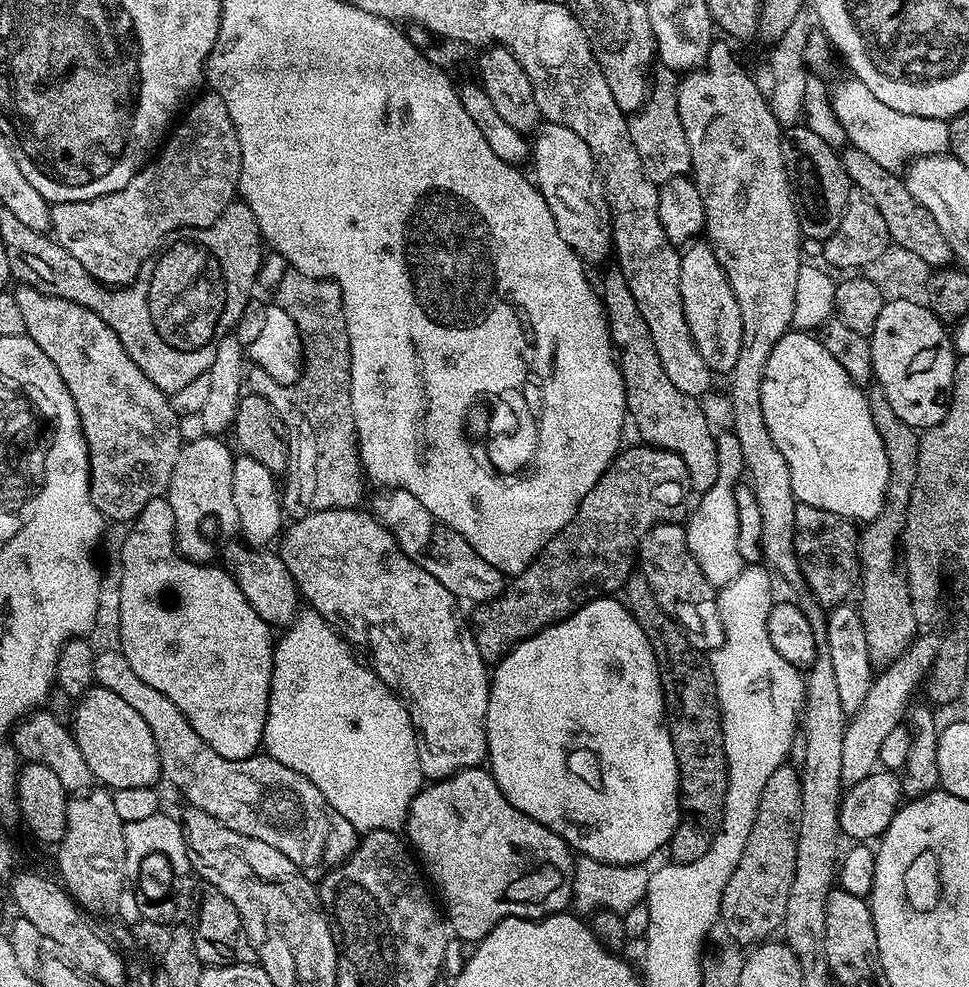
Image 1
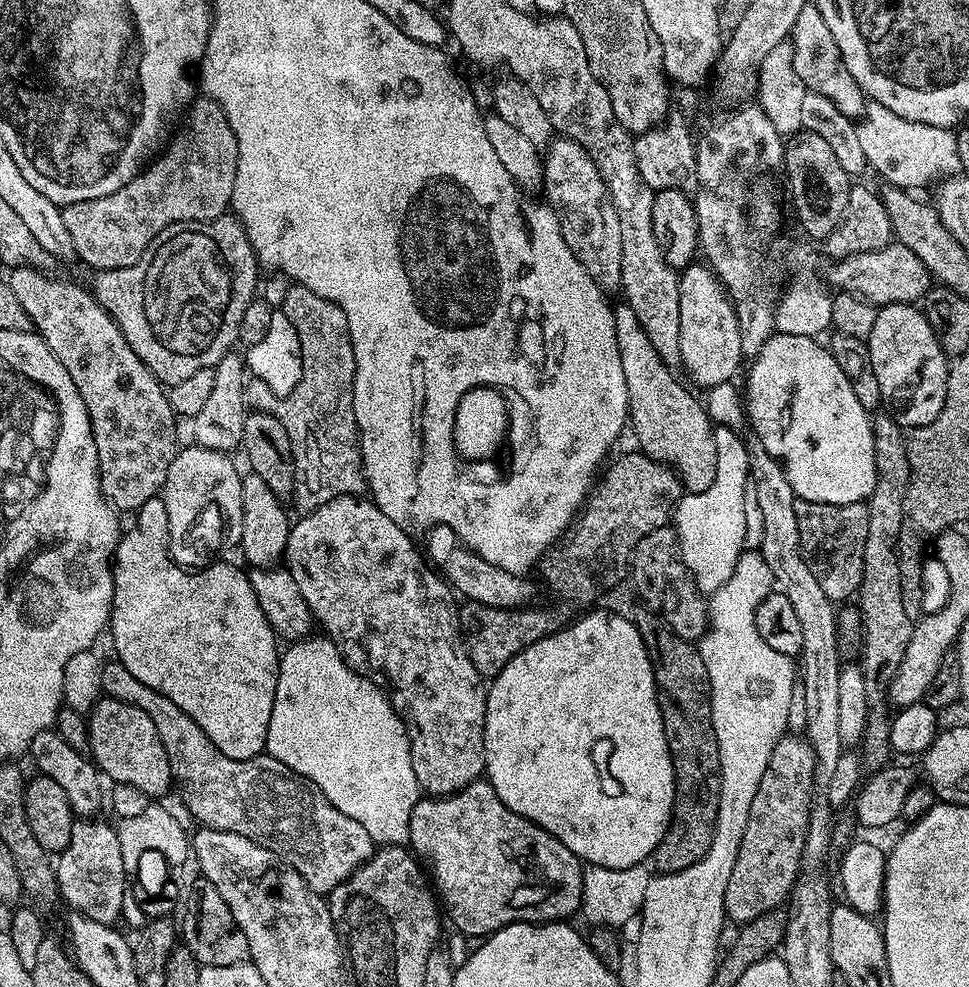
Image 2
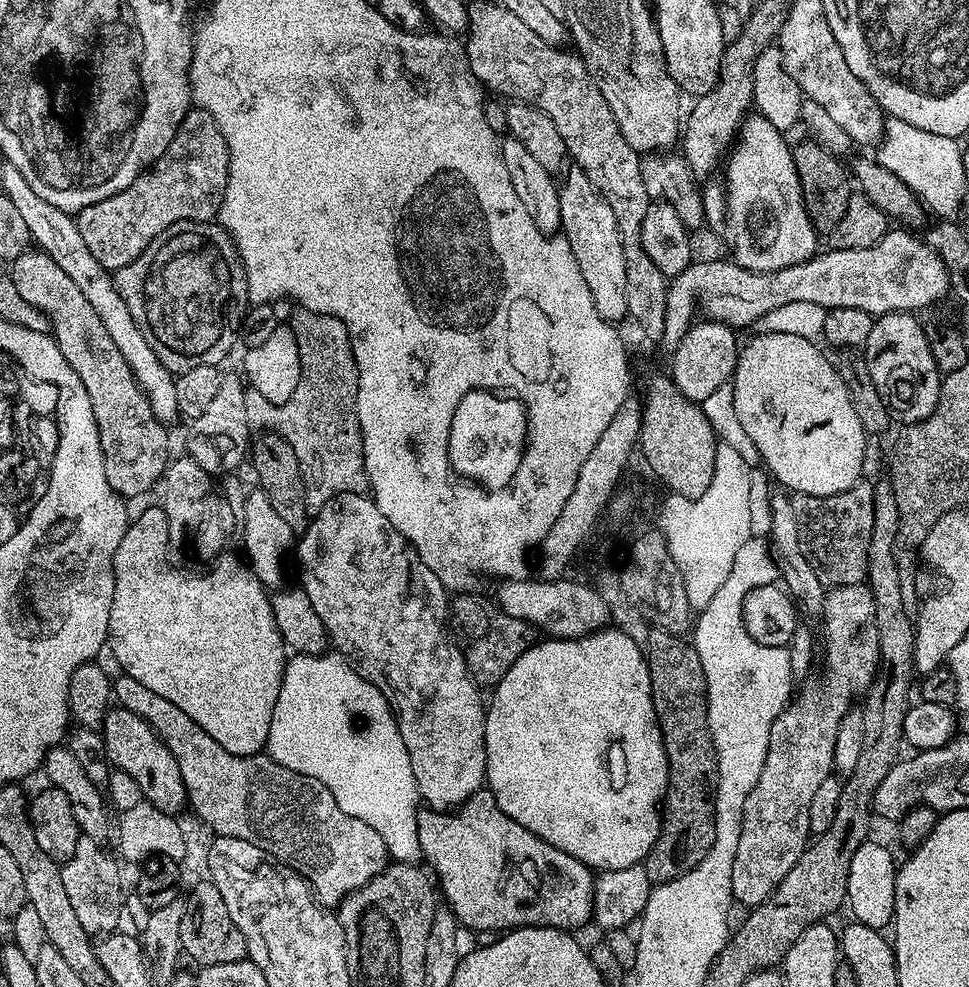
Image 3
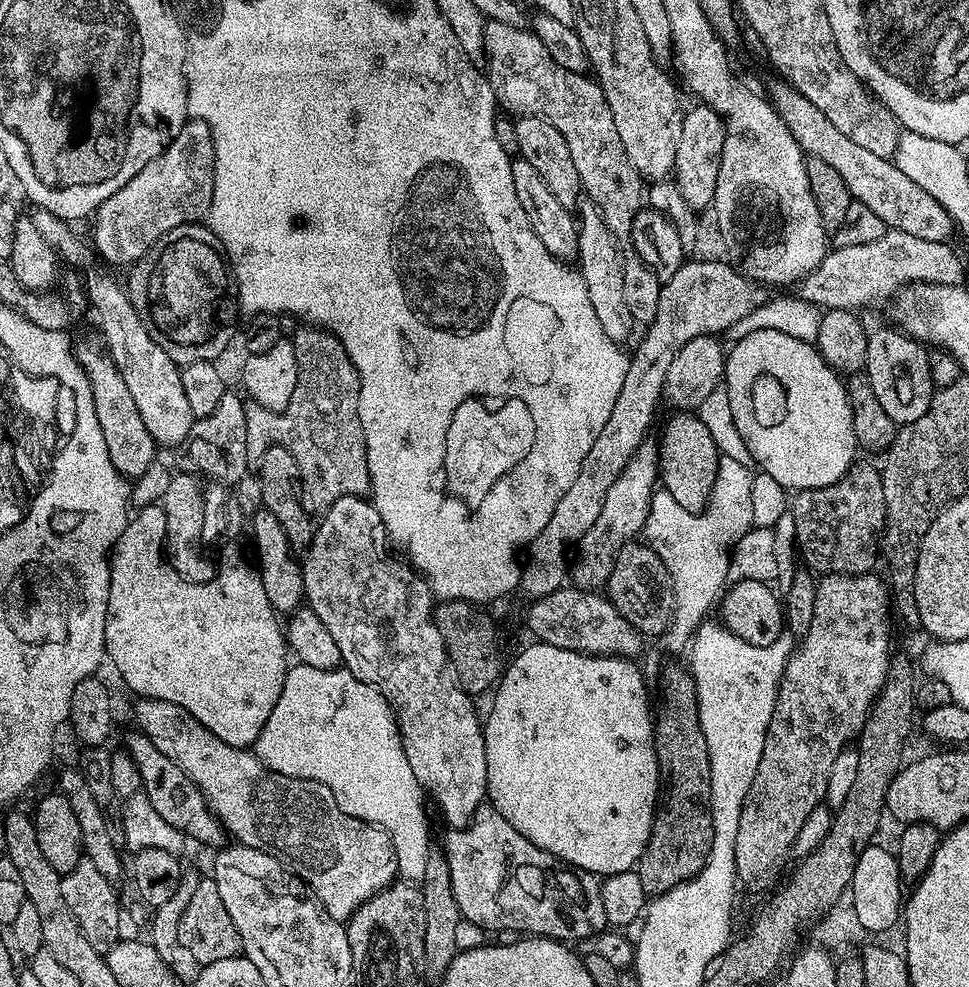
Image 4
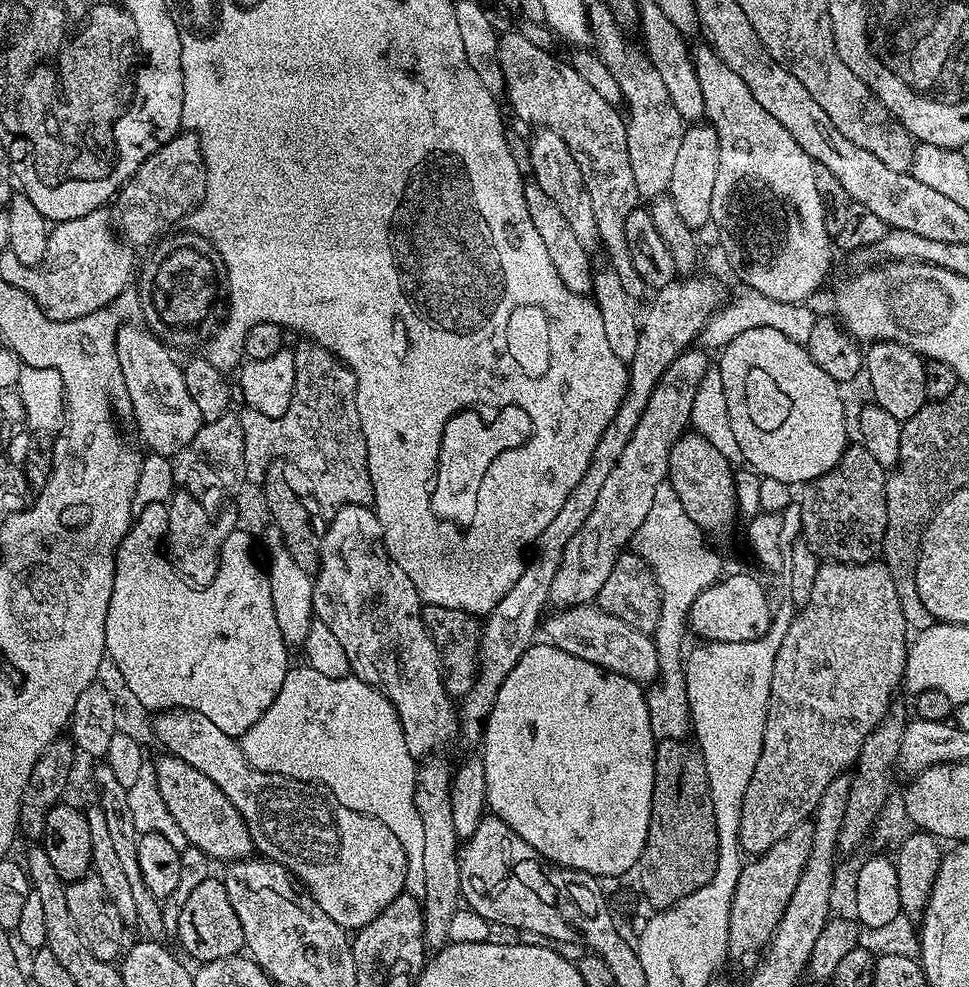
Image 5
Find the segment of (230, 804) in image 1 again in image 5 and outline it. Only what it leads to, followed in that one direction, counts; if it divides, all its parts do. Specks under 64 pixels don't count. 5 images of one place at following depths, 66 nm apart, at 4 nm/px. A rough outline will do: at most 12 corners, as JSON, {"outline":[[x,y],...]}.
{"outline":[[189,708],[155,713],[200,770],[346,930],[404,892],[390,826],[319,782],[251,768]]}

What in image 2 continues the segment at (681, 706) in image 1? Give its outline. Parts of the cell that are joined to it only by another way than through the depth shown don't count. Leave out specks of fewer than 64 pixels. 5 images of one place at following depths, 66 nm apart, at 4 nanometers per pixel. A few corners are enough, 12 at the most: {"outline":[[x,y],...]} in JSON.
{"outline":[[651,608],[630,619],[650,654],[676,771],[655,871],[714,842],[720,741],[701,649]]}

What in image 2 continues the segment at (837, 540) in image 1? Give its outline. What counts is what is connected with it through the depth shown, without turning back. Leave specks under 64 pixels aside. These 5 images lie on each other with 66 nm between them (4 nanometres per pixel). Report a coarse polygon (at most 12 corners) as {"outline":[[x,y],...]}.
{"outline":[[797,498],[800,549],[822,594],[857,595],[867,503]]}

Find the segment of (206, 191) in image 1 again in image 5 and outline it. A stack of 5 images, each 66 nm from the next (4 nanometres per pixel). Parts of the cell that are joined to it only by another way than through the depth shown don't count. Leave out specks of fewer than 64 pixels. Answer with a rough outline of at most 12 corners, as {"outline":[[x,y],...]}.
{"outline":[[181,131],[124,183],[115,227],[147,249],[205,194],[200,139]]}

